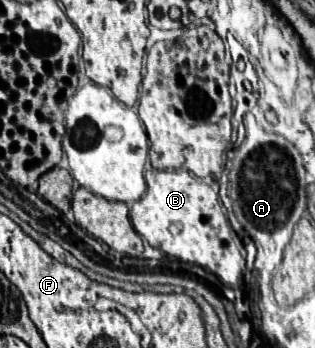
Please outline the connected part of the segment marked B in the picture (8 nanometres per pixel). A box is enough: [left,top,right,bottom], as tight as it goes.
[126,170,244,288]

